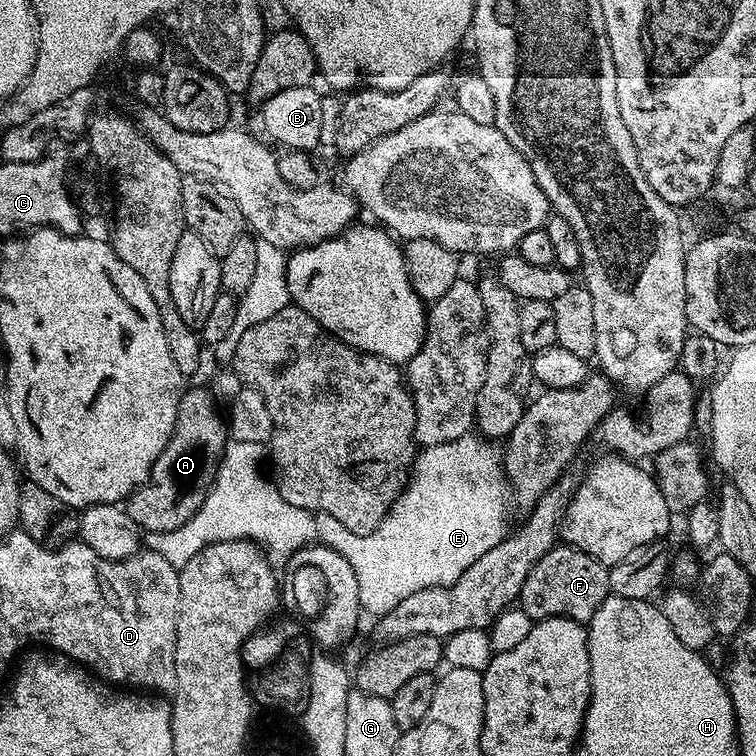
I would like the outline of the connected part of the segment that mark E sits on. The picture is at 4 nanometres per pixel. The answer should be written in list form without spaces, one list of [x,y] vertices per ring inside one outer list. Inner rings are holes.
[[[469,434],[442,446],[423,449],[417,455],[407,488],[392,503],[391,512],[373,532],[351,532],[342,526],[342,522],[338,522],[338,518],[318,512],[315,513],[316,540],[342,554],[342,558],[354,566],[361,609],[367,615],[369,612],[372,618],[379,618],[394,610],[402,598],[418,594],[418,590],[446,586],[462,578],[465,570],[474,566],[486,550],[498,546],[504,539],[508,504],[510,508],[510,489],[504,478],[501,449],[479,435]]]

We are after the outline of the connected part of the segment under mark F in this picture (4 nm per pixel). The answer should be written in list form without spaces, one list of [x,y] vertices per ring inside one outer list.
[[[557,546],[532,567],[530,574],[526,574],[518,608],[533,622],[565,616],[567,620],[577,620],[579,624],[587,625],[609,594],[608,568],[602,562],[590,554],[579,552],[577,548]]]

